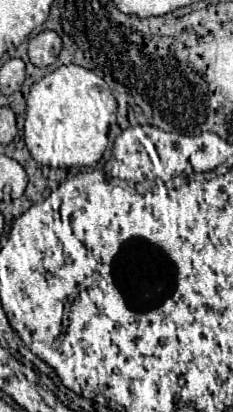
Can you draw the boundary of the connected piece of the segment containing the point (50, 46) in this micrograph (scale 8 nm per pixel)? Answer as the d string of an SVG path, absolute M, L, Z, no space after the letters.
M42 31L28 43L28 57L36 67L52 65L62 51L62 39L54 31Z

